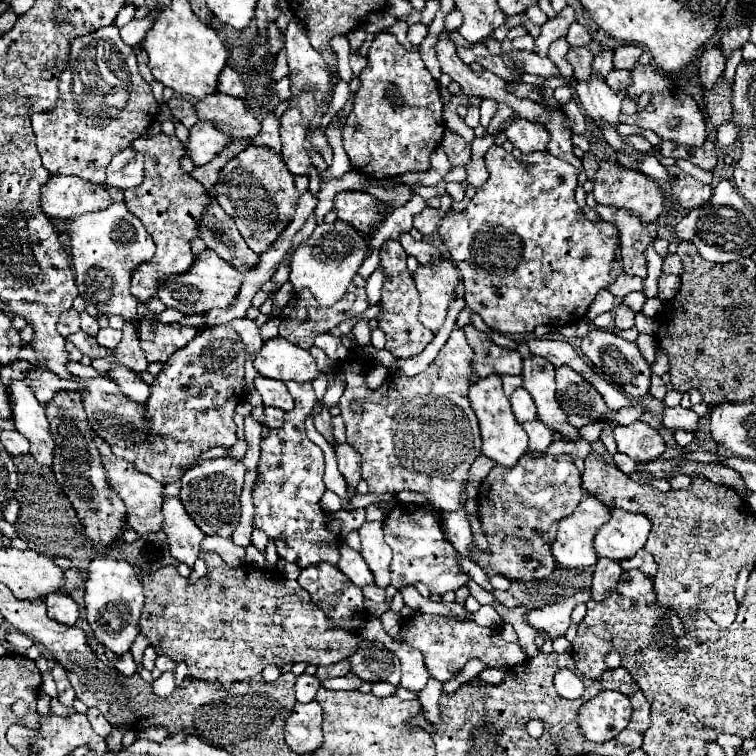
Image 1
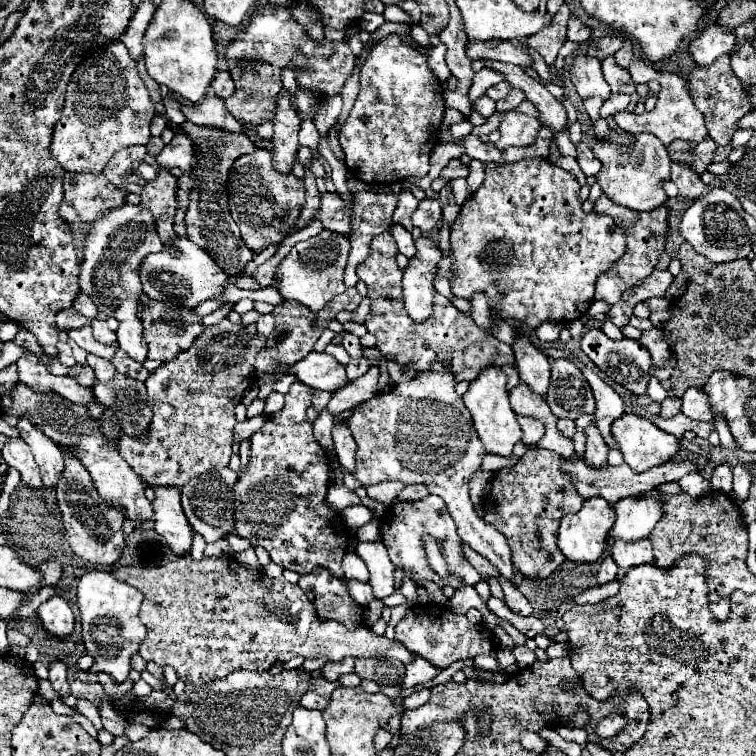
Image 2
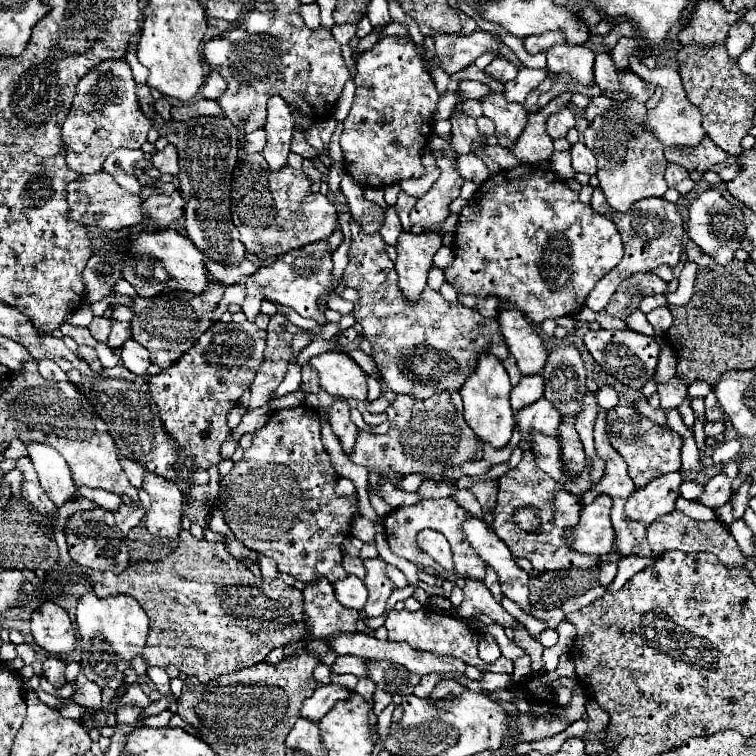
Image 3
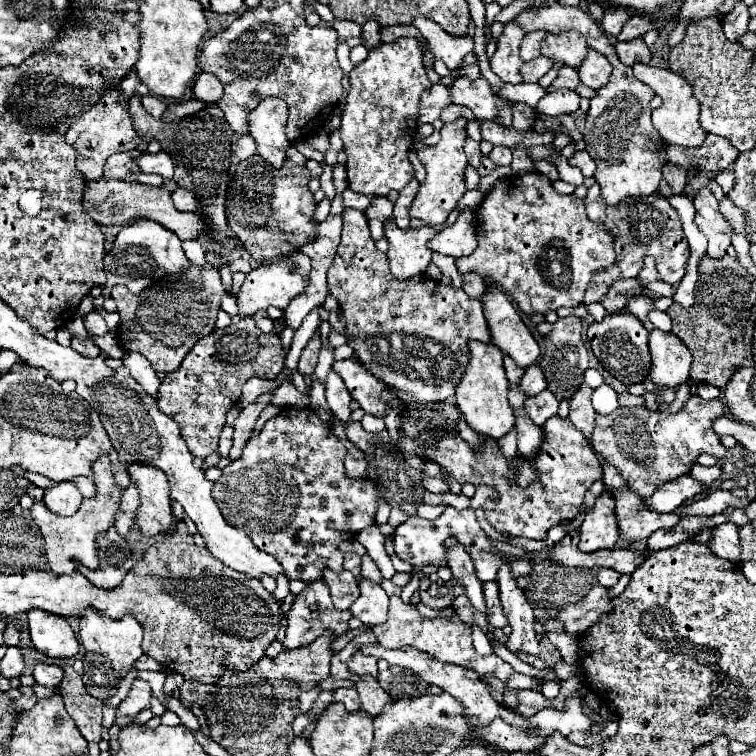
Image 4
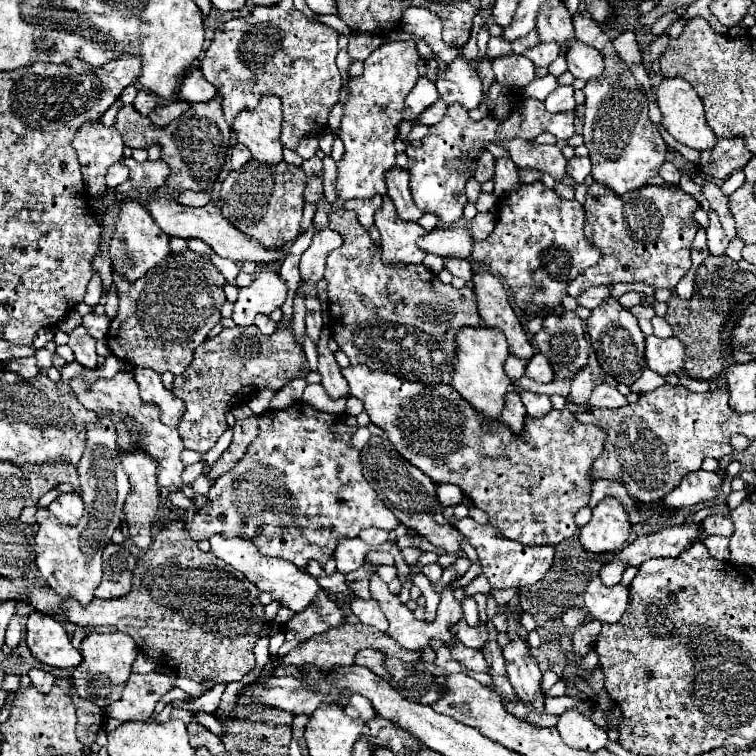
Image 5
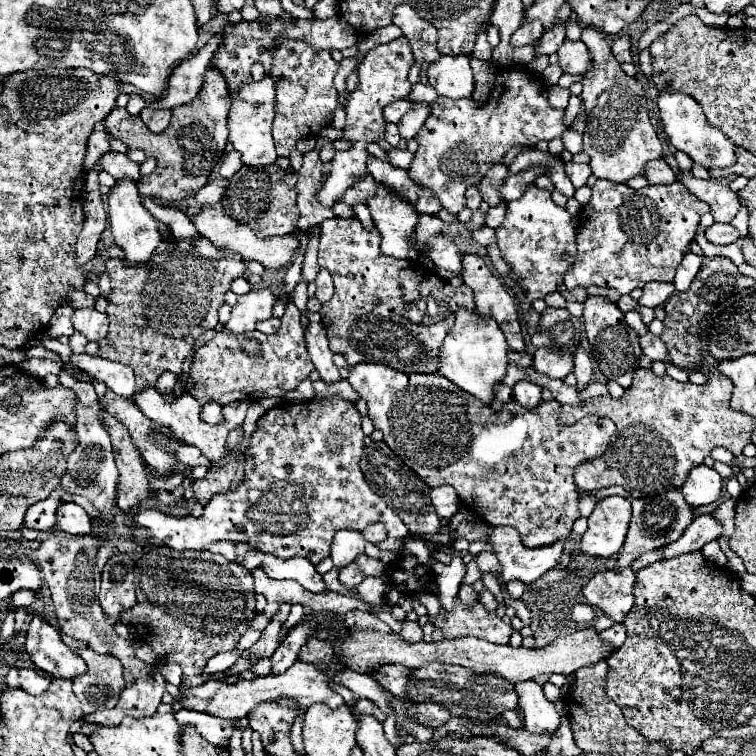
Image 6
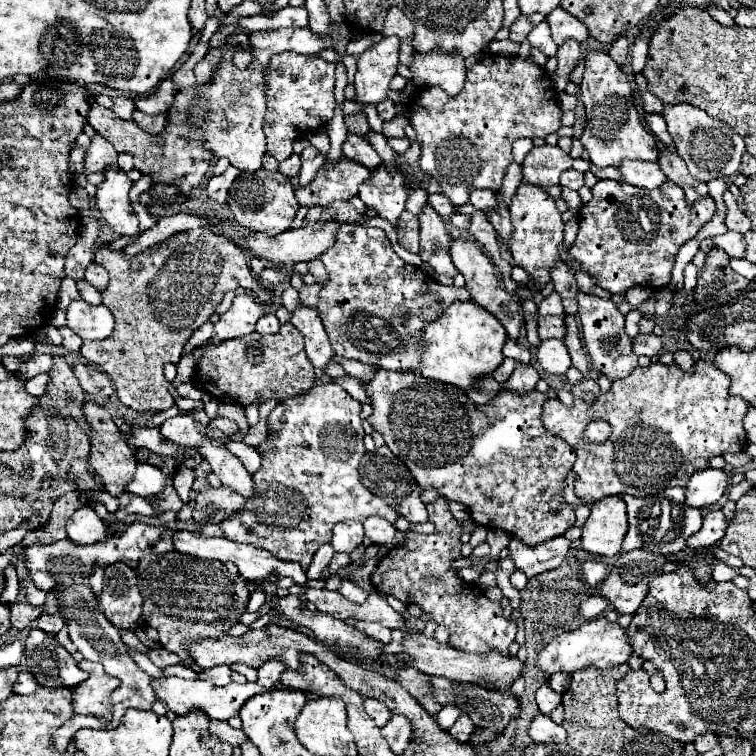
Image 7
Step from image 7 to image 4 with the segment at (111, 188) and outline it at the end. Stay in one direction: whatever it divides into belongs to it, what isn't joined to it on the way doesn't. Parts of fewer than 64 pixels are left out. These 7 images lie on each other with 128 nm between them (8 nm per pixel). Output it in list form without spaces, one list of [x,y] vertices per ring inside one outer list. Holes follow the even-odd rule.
[[[138,220],[118,232],[112,250],[104,256],[104,270],[108,274],[106,286],[112,288],[124,284],[132,294],[138,294],[170,274],[180,274],[188,264],[190,260],[186,258],[182,241],[176,234],[152,220]]]

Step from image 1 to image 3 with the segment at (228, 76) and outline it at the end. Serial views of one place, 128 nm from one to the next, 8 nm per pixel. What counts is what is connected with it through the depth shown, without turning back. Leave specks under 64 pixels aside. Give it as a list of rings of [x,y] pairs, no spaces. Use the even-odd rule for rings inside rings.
[[[210,72],[208,74],[208,78],[206,78],[206,84],[202,86],[202,96],[204,98],[210,98],[210,100],[218,100],[222,94],[224,94],[224,90],[228,88],[228,84],[226,84],[226,80],[218,74],[218,72]]]

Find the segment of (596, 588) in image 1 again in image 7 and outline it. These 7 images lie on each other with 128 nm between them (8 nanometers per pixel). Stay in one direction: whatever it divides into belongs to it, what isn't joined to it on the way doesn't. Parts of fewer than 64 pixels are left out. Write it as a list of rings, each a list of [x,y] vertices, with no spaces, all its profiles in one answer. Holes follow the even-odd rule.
[[[666,488],[664,492],[656,496],[646,498],[634,498],[634,496],[622,496],[628,506],[628,518],[630,518],[630,530],[624,536],[622,550],[638,550],[648,548],[650,552],[670,554],[684,550],[684,540],[700,530],[702,526],[702,514],[698,508],[692,508],[684,502],[684,488]]]

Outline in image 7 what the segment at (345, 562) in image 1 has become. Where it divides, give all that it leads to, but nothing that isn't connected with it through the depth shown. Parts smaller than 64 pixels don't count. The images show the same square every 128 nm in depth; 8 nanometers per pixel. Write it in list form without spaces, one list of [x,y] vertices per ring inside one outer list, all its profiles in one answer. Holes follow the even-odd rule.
[[[340,522],[334,528],[334,536],[332,536],[332,546],[334,552],[344,552],[344,554],[352,554],[364,540],[364,528],[362,522]]]

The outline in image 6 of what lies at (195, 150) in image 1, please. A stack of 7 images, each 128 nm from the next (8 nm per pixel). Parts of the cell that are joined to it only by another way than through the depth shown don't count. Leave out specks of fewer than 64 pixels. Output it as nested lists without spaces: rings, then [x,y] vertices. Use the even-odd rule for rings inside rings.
[[[108,152],[102,156],[100,160],[102,168],[106,172],[110,172],[116,180],[132,180],[132,182],[140,182],[142,180],[142,174],[140,174],[140,164],[132,162],[126,154],[120,154],[120,152]],[[142,196],[140,200],[142,200],[144,208],[148,208],[148,212],[154,214],[156,220],[170,224],[174,238],[190,238],[192,234],[198,234],[194,224],[188,222],[186,214],[178,214],[176,210],[164,210],[160,204],[156,204],[156,200],[152,196]]]

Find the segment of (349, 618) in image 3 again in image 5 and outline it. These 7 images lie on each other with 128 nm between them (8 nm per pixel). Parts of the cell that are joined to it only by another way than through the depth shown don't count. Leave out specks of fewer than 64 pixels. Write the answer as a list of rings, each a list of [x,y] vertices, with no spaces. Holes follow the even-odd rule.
[[[322,590],[320,596],[312,602],[312,608],[306,608],[304,612],[298,612],[290,622],[284,626],[284,644],[278,650],[278,656],[288,654],[292,648],[302,644],[304,640],[310,640],[314,634],[326,632],[330,628],[336,628],[344,622],[342,608],[330,600],[330,596]]]

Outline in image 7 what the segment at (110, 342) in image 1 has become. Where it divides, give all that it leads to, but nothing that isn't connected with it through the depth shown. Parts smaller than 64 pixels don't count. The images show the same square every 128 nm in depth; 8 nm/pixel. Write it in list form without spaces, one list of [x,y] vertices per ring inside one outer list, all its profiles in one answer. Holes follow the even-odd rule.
[[[74,300],[68,308],[68,328],[82,340],[104,340],[112,334],[114,318],[106,306],[90,306],[84,300]]]

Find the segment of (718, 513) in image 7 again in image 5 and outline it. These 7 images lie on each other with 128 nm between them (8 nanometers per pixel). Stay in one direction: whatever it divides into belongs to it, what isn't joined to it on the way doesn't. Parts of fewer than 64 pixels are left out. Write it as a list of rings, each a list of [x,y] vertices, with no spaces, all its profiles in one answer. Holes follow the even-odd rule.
[[[686,524],[686,526],[674,526],[664,528],[660,532],[652,532],[648,536],[640,536],[634,542],[626,544],[620,552],[614,554],[596,554],[592,556],[598,562],[612,562],[612,560],[624,560],[628,566],[640,568],[650,558],[668,558],[682,554],[692,542],[698,540],[698,524]]]

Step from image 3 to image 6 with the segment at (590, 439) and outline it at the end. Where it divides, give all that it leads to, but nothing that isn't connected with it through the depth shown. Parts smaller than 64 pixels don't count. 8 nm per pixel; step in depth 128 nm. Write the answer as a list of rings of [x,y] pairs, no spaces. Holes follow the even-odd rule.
[[[578,348],[574,354],[574,374],[578,378],[578,388],[584,390],[590,384],[592,378],[592,362],[588,358],[588,354],[584,352],[584,348]]]

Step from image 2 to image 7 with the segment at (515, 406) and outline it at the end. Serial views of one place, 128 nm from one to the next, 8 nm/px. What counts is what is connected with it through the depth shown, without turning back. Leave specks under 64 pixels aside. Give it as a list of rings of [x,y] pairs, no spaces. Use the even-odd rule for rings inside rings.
[[[544,340],[538,346],[538,364],[550,374],[566,374],[570,368],[570,356],[560,340]]]

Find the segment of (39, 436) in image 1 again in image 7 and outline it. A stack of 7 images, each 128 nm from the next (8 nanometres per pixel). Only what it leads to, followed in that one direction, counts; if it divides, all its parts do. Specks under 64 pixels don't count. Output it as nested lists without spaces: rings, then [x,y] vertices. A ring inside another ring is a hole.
[[[90,506],[74,510],[70,524],[66,524],[66,532],[74,544],[96,544],[106,540],[106,526]]]

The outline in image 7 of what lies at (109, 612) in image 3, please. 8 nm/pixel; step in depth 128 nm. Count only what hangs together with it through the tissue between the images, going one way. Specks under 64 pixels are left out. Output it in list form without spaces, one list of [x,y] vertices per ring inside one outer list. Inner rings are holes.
[[[88,660],[78,662],[82,670],[86,670],[90,676],[86,682],[78,684],[72,692],[74,698],[74,712],[86,714],[86,716],[102,716],[110,718],[112,712],[112,692],[120,686],[120,680],[114,676],[108,676],[102,668],[102,664],[94,664]]]

